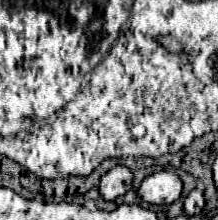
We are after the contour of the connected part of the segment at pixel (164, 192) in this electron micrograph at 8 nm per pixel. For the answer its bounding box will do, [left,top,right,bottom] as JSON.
[137,170,183,204]

